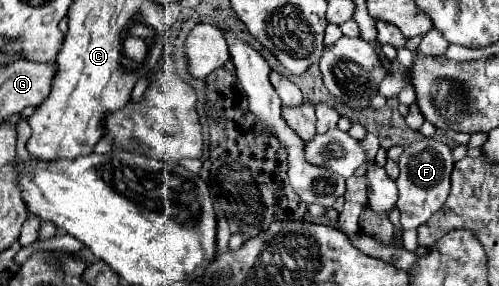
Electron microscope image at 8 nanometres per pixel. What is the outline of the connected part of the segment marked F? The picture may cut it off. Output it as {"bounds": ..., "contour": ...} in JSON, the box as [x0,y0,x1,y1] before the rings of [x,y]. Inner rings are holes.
{"bounds":[397,137,453,229],"contour":[[[425,137],[415,141],[413,145],[405,147],[399,159],[399,201],[397,207],[401,209],[401,227],[403,229],[419,229],[431,215],[439,213],[445,207],[445,201],[451,191],[451,173],[453,173],[453,149],[433,137]]]}

